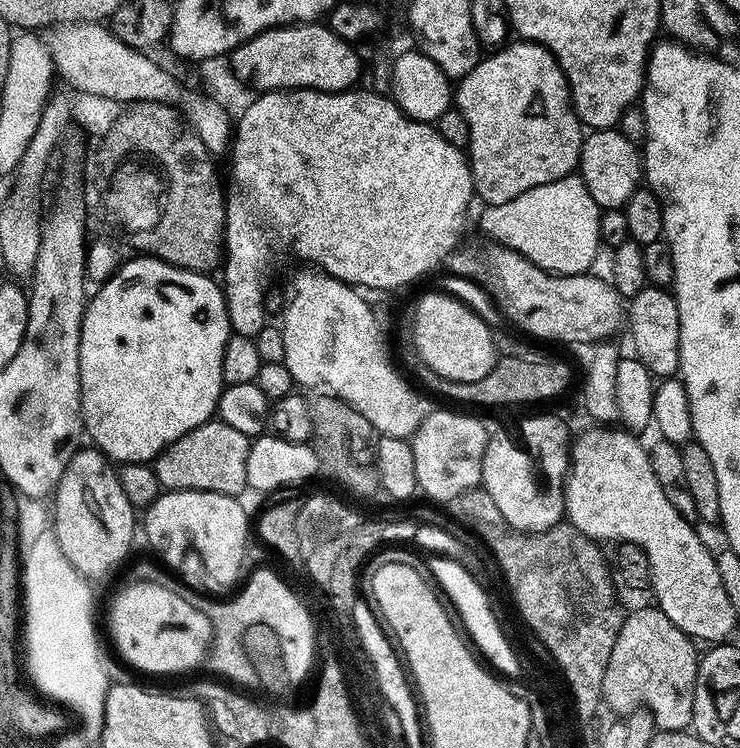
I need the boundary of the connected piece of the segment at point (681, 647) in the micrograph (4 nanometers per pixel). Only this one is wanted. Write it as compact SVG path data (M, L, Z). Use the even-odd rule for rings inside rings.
M655 606L629 611L617 634L605 670L603 699L616 714L627 714L635 708L648 708L656 719L657 729L678 731L687 729L694 710L694 686L698 663L697 645L663 610ZM626 683L632 688L620 688Z

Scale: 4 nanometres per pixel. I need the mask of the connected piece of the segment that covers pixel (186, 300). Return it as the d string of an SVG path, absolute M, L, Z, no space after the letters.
M147 254L133 255L133 260L125 259L116 270L116 275L103 281L96 292L96 297L87 301L80 331L80 414L82 428L93 445L117 465L148 464L155 461L164 449L169 448L178 438L182 438L190 430L202 426L207 420L217 415L216 403L225 387L222 378L222 350L230 335L228 326L228 305L224 302L221 285L212 281L211 275L203 272L191 272L165 260L158 260Z

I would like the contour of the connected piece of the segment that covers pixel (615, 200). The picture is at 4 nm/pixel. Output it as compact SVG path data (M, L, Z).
M601 128L592 130L585 135L584 145L580 151L580 162L578 165L578 175L584 180L586 189L590 196L602 210L610 208L623 209L628 200L635 194L636 189L642 184L642 152L630 138L624 136L623 131L616 128Z

